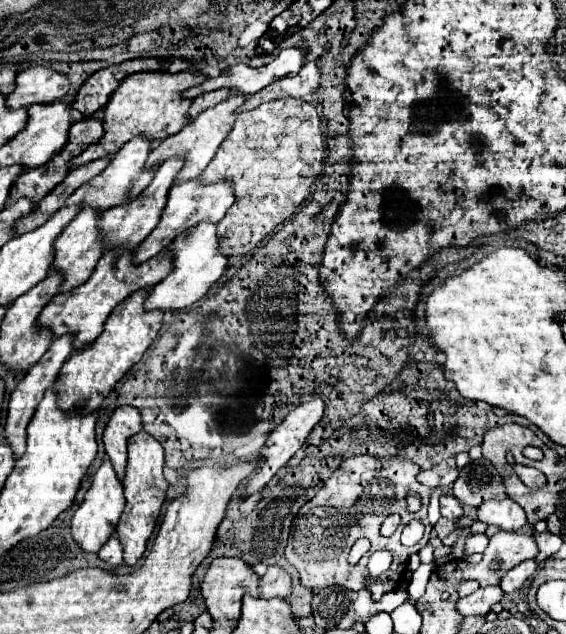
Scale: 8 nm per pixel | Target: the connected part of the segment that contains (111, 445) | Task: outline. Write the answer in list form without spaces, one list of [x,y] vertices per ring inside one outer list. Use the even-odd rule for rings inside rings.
[[[133,405],[117,407],[105,427],[103,443],[105,451],[109,455],[109,461],[113,463],[119,479],[125,475],[125,461],[127,461],[127,439],[141,431],[141,413]]]

